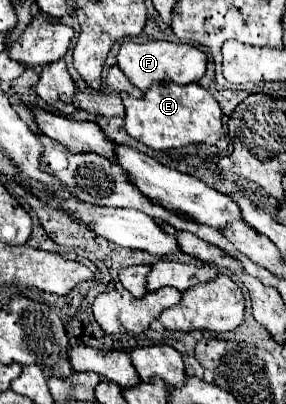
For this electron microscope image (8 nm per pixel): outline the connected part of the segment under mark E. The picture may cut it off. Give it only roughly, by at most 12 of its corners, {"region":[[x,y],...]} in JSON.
{"region":[[200,84],[122,94],[126,132],[152,150],[228,148]]}

